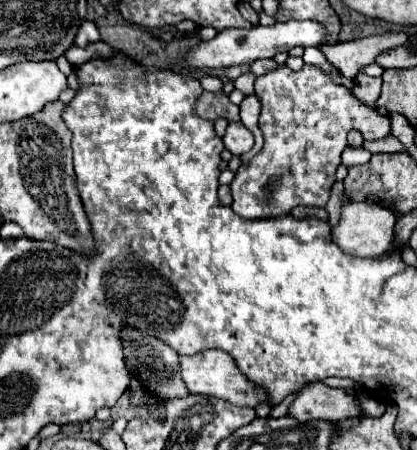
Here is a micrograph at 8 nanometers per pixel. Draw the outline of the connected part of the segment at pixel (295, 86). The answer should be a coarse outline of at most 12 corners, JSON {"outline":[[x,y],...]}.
{"outline":[[315,65],[257,77],[233,211],[323,207],[347,133],[391,131]]}

